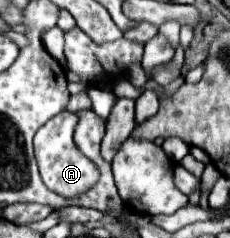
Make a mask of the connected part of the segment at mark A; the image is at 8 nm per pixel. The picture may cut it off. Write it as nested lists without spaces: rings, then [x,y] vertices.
[[[70,112],[58,114],[52,120],[48,120],[34,136],[34,152],[36,152],[36,160],[38,160],[38,168],[40,168],[40,176],[44,180],[44,184],[64,196],[64,198],[74,198],[74,196],[82,196],[84,192],[88,192],[96,182],[98,182],[98,168],[94,162],[90,162],[77,148],[72,140],[74,134],[74,126],[76,126],[76,116]]]

